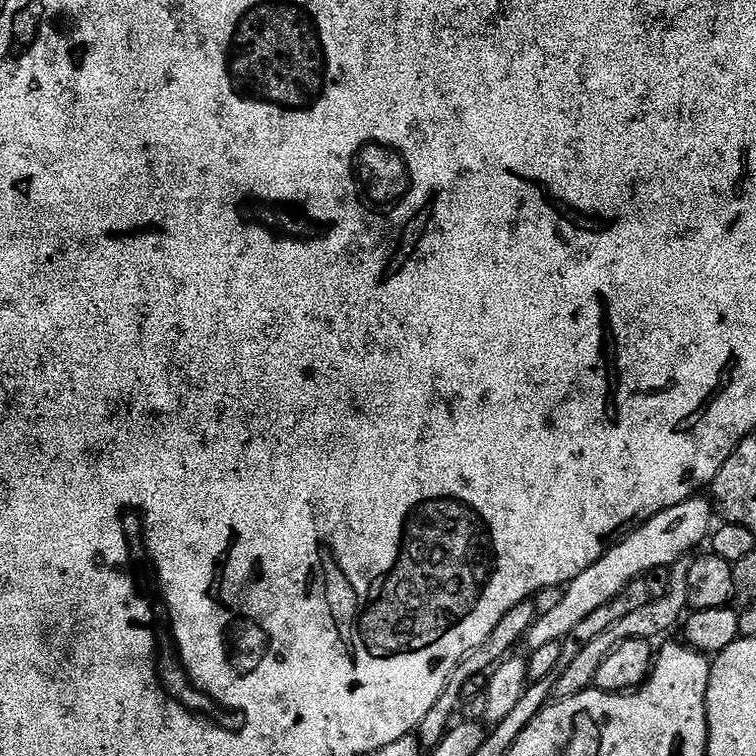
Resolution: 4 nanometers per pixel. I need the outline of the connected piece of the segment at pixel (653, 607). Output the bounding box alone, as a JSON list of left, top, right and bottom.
[555,558,692,700]

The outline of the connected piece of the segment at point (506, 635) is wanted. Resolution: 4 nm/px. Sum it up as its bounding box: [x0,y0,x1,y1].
[418,598,538,750]

